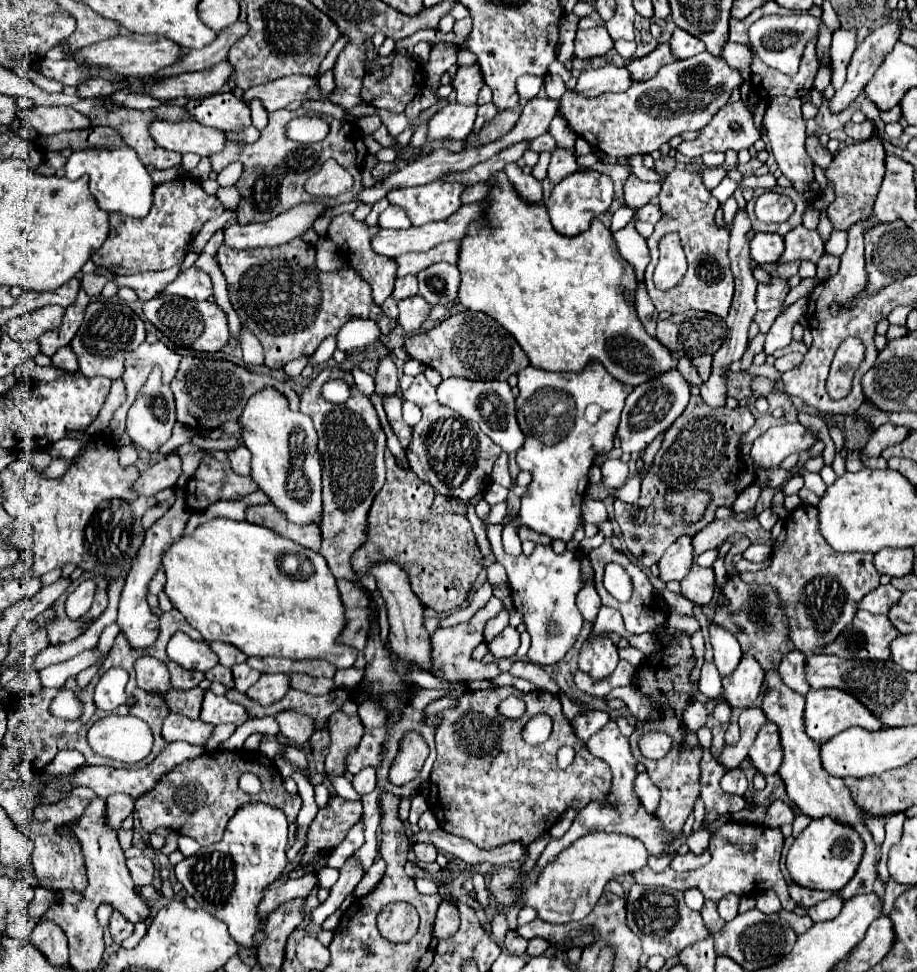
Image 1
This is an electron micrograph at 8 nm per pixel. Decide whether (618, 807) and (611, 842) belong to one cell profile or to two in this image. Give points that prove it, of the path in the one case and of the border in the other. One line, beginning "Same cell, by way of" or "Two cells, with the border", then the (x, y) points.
Two cells, with the border (572, 846), (572, 843), (590, 833), (619, 833), (640, 838), (640, 841), (645, 843), (649, 854)

